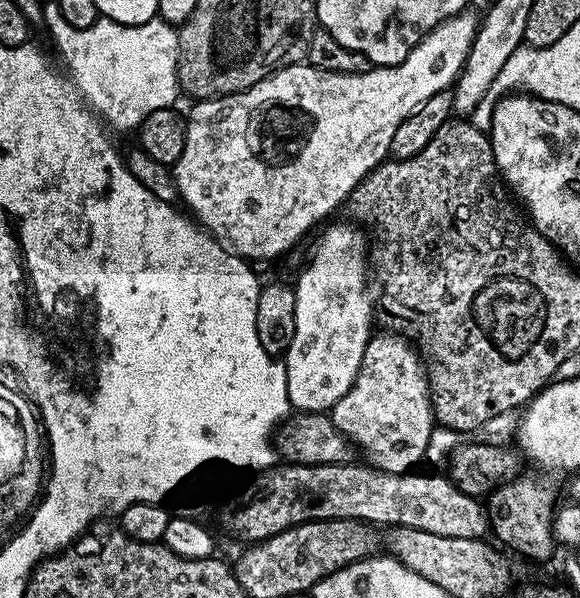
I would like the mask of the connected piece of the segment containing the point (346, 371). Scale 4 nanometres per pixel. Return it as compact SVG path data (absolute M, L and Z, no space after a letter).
M352 222L347 223L327 225L329 228L317 238L316 245L312 248L312 257L309 258L308 265L301 270L300 277L294 280L294 339L290 341L290 346L285 350L282 359L286 370L288 400L293 409L300 414L327 413L342 398L342 394L350 390L362 366L366 346L374 332L372 292L368 289L370 240L363 227Z

